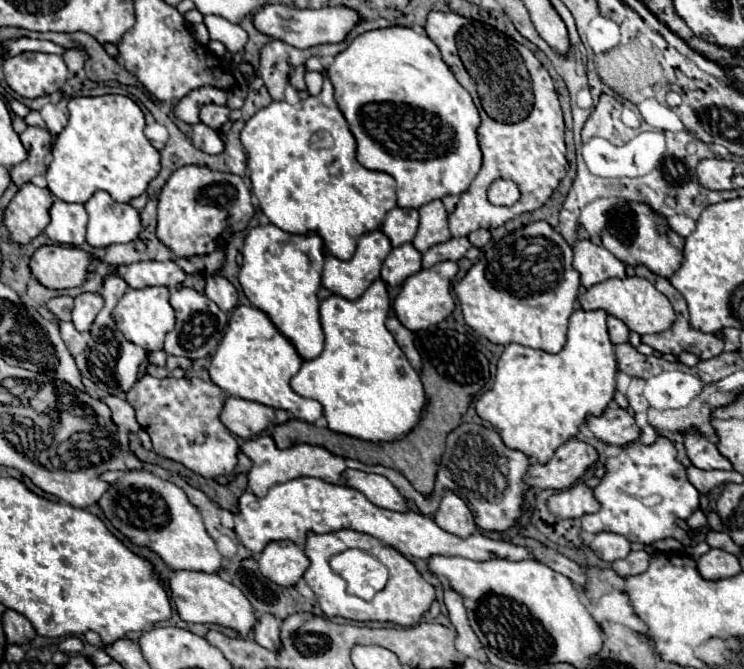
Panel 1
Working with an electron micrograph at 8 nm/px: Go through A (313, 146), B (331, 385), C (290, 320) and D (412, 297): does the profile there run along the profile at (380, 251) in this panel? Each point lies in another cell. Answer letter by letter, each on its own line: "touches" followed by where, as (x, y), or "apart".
A: touches (355, 249)
B: touches (359, 295)
C: touches (322, 268)
D: apart

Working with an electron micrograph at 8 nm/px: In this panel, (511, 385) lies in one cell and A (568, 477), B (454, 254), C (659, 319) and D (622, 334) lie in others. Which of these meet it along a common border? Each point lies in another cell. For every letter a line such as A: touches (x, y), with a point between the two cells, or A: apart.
A: touches (553, 453)
B: apart
C: touches (593, 310)
D: touches (608, 332)

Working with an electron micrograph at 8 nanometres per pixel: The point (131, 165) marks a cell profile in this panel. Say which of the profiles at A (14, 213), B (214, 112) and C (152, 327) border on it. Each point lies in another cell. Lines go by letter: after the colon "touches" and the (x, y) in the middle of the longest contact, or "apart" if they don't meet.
A: touches (51, 191)
B: apart
C: apart

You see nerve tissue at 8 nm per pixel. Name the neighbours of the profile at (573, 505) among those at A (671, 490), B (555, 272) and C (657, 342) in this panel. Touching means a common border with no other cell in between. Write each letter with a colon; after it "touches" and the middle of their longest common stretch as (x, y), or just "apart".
A: touches (594, 512)
B: apart
C: apart

